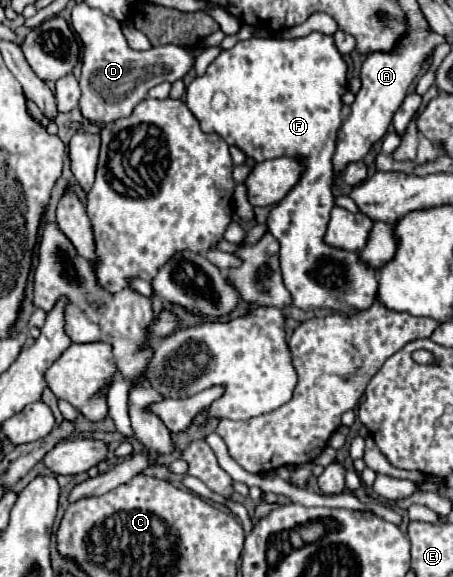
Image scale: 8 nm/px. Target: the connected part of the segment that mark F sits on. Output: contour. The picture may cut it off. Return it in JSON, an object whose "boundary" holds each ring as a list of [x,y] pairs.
{"boundary":[[[310,33],[308,37],[294,41],[270,37],[246,39],[238,41],[232,49],[222,51],[210,63],[206,75],[196,77],[186,89],[186,105],[200,121],[202,131],[218,133],[228,145],[240,147],[256,163],[282,155],[306,157],[306,171],[300,183],[268,215],[268,231],[280,241],[280,265],[284,285],[292,293],[294,307],[304,311],[318,307],[328,307],[342,313],[350,313],[354,309],[362,311],[372,305],[378,291],[376,271],[372,267],[364,267],[364,263],[360,263],[358,259],[358,253],[336,251],[322,241],[330,219],[330,209],[334,207],[332,155],[336,147],[336,133],[342,125],[340,99],[346,93],[346,71],[348,67],[336,45],[332,43],[332,37],[322,33]]]}

